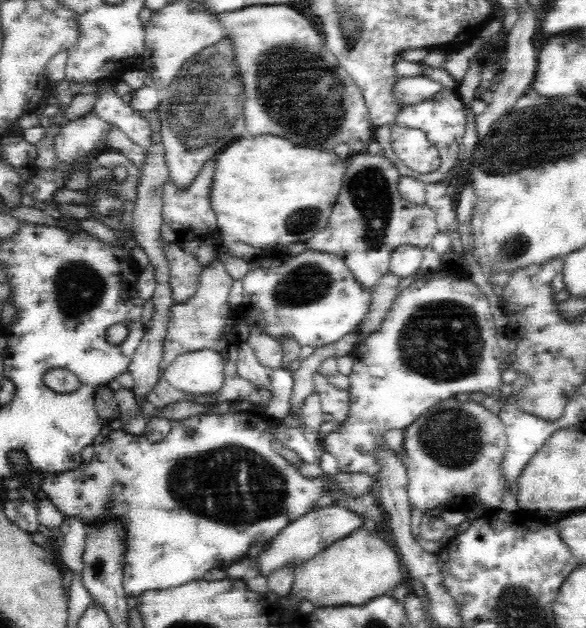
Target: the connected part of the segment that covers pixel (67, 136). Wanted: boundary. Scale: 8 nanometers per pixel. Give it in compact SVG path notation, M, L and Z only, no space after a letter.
M93 110L60 126L60 132L53 141L58 160L74 162L83 159L96 142L106 140L109 127Z

